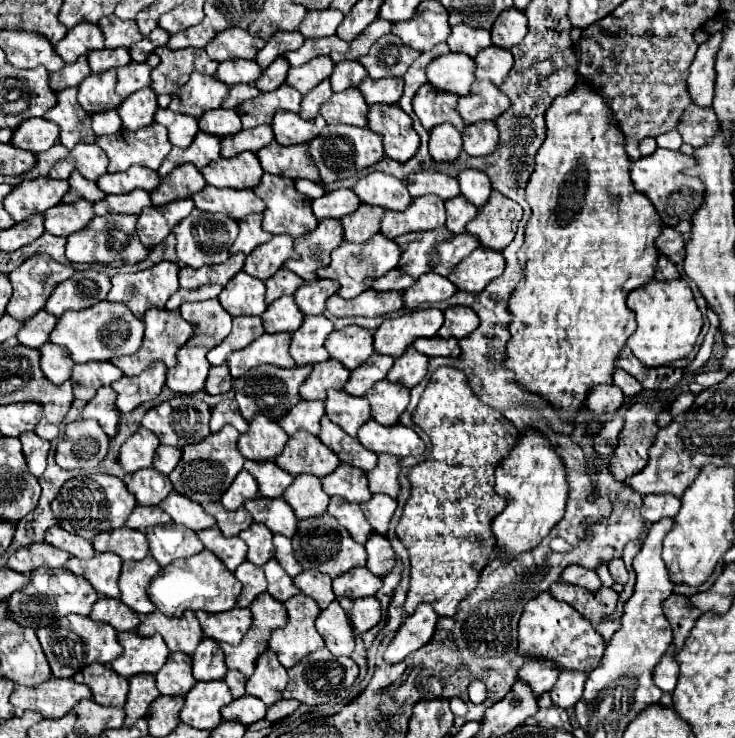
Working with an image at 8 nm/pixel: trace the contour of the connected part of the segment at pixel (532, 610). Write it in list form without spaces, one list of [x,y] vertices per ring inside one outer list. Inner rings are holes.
[[[542,592],[524,606],[518,624],[518,650],[528,658],[552,660],[562,672],[578,670],[588,674],[600,664],[600,658],[604,654],[604,638],[586,618],[572,610],[572,606],[558,602],[548,592]]]

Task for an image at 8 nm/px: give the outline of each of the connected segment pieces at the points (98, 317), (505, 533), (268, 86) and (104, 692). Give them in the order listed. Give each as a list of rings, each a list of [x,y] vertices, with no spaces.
[[[104,300],[94,304],[92,308],[84,308],[78,312],[64,312],[50,334],[50,342],[68,348],[72,360],[76,364],[84,364],[90,360],[104,362],[116,356],[134,354],[142,344],[142,336],[144,336],[144,322],[138,320],[128,310],[128,306]]]
[[[528,430],[522,434],[518,446],[496,468],[494,490],[506,500],[506,508],[492,520],[496,550],[500,550],[500,558],[504,562],[538,546],[564,516],[568,500],[564,464],[554,452],[552,444],[540,432]]]
[[[280,56],[280,58],[276,58],[276,60],[272,62],[272,66],[268,66],[268,68],[262,72],[262,76],[260,76],[254,84],[256,84],[256,88],[258,88],[260,92],[272,92],[272,90],[276,90],[278,86],[284,84],[288,70],[290,70],[288,60],[286,60],[284,56]]]
[[[92,664],[74,676],[76,682],[86,684],[92,690],[94,702],[100,706],[122,708],[128,696],[128,680],[120,678],[110,666]]]

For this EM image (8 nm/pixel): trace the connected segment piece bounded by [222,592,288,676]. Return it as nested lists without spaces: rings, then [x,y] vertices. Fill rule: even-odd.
[[[268,592],[260,594],[256,602],[250,606],[252,610],[252,626],[240,646],[222,644],[222,650],[226,654],[226,666],[228,670],[238,670],[244,676],[252,676],[252,670],[256,666],[256,658],[268,648],[268,638],[274,628],[280,628],[286,624],[286,608],[282,602],[276,602]]]

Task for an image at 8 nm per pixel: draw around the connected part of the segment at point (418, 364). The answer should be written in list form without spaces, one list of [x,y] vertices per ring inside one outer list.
[[[410,346],[400,358],[396,358],[386,380],[402,384],[406,388],[414,388],[424,378],[426,370],[428,370],[428,356],[420,354]]]

